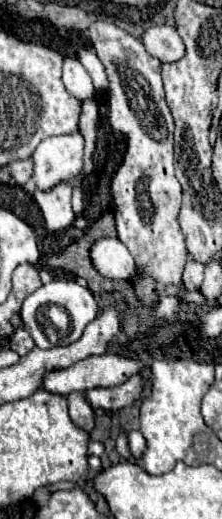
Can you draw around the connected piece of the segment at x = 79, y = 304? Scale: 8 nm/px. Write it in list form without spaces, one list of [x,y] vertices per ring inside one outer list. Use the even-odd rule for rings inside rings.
[[[53,279],[53,281],[49,281],[47,285],[41,285],[35,293],[31,293],[31,295],[25,299],[25,303],[23,303],[23,307],[21,307],[21,317],[23,317],[23,323],[25,323],[25,331],[33,337],[35,345],[41,347],[41,349],[51,349],[51,347],[53,347],[51,339],[41,331],[41,327],[39,327],[39,323],[37,323],[37,317],[35,317],[37,309],[43,307],[43,305],[59,305],[59,307],[63,307],[63,309],[69,313],[69,317],[71,317],[71,331],[69,331],[67,337],[59,339],[57,345],[75,343],[75,341],[83,335],[87,323],[91,323],[91,321],[97,317],[97,311],[99,311],[97,303],[95,303],[95,299],[93,299],[93,295],[91,295],[91,291],[89,291],[87,287],[81,287],[77,281]]]

